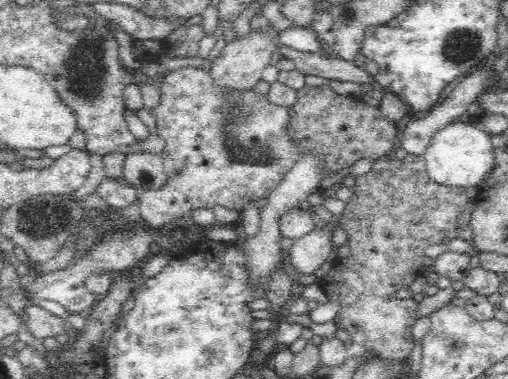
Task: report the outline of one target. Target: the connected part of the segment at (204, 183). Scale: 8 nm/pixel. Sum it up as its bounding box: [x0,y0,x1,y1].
[140,65,300,229]

